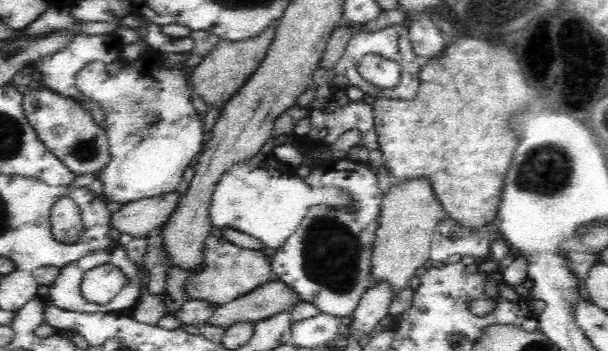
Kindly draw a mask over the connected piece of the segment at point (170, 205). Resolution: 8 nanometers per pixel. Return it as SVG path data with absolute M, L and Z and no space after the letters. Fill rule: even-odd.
M177 191L163 193L157 197L147 197L125 203L110 215L111 229L133 238L145 238L149 233L163 226L177 210L180 201Z

